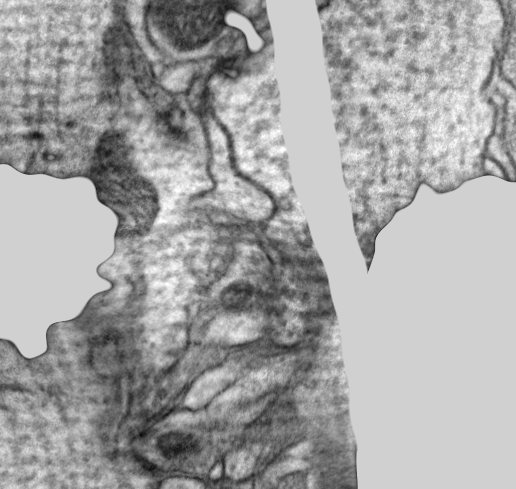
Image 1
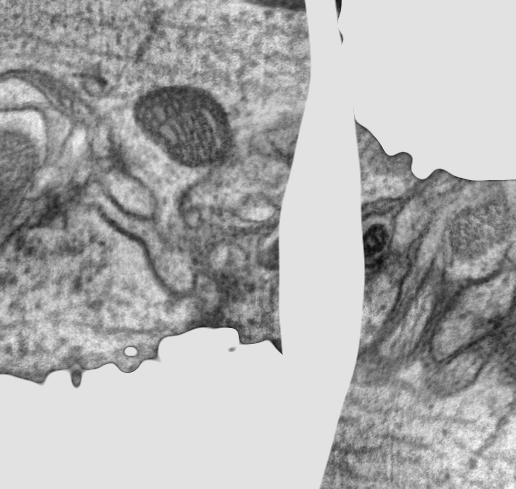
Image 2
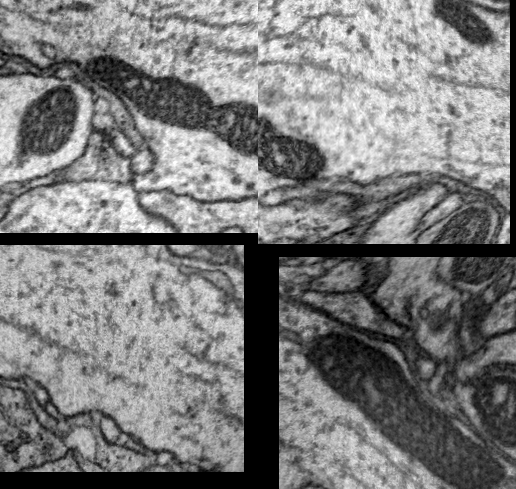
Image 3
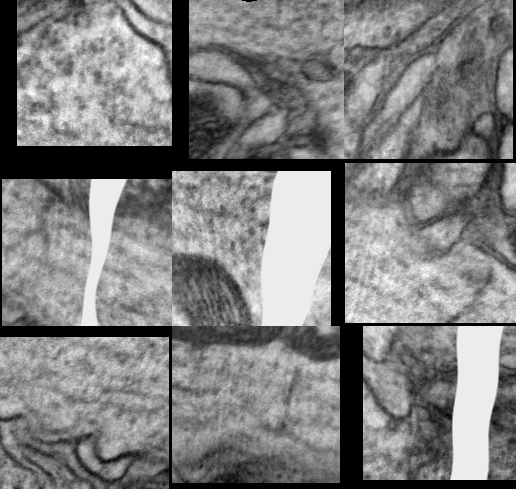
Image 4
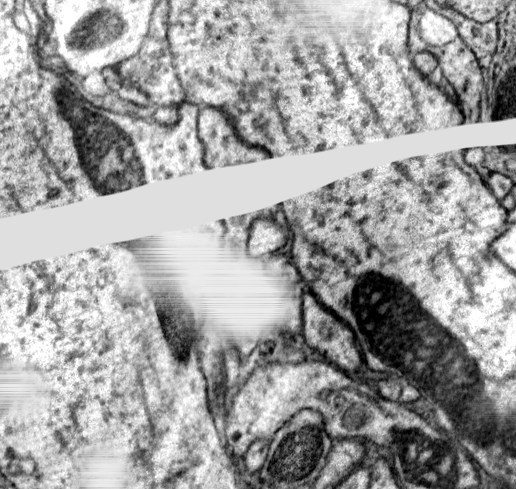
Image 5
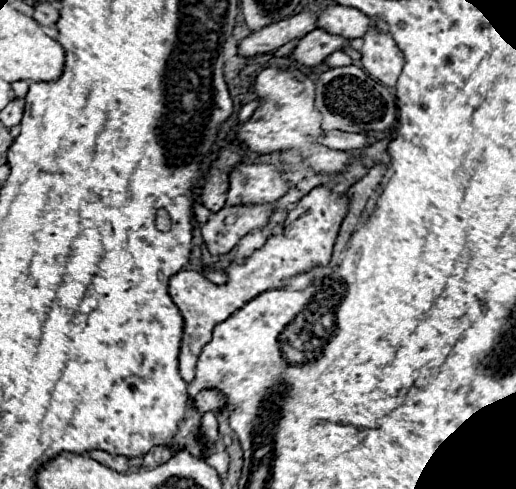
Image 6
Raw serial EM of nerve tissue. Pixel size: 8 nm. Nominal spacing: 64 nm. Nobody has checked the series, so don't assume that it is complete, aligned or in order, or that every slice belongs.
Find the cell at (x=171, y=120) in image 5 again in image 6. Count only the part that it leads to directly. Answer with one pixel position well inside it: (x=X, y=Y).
(x=205, y=399)

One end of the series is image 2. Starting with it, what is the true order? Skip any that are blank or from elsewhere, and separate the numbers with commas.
2, 4, 1, 6, 3, 5

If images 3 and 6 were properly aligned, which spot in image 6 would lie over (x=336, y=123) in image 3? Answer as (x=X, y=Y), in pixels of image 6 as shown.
(x=377, y=282)

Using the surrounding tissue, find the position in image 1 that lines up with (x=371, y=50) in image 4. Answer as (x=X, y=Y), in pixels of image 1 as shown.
(x=191, y=325)

